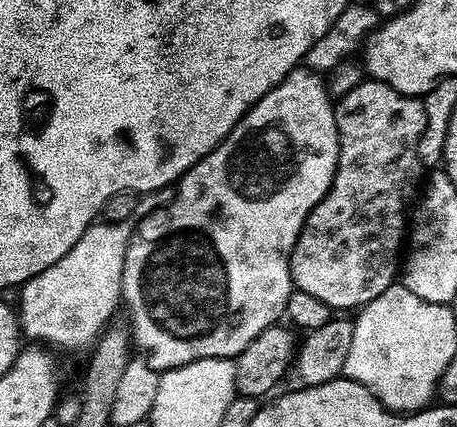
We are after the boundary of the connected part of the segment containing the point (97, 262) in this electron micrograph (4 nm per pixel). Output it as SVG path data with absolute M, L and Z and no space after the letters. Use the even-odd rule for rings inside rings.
M127 222L90 224L85 230L85 234L81 234L81 238L77 238L73 250L69 250L69 254L65 254L65 258L57 258L57 262L53 262L53 266L41 270L41 274L37 274L32 280L22 285L23 297L19 300L20 309L18 308L21 313L22 335L26 339L27 336L31 339L28 341L50 346L52 349L68 348L71 352L77 351L78 348L90 349L99 339L100 332L114 317L111 315L114 314L115 307L120 307L125 254L132 235L132 225Z

